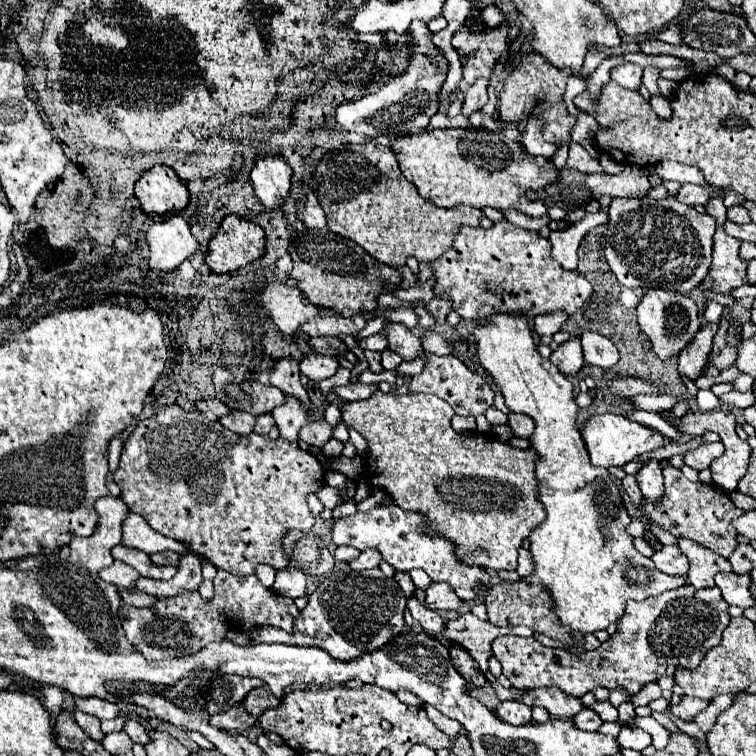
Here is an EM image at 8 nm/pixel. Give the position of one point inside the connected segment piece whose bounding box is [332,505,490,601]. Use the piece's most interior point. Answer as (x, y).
(397, 535)

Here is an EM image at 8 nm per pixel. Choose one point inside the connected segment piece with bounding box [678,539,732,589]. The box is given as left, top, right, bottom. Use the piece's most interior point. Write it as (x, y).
(704, 564)

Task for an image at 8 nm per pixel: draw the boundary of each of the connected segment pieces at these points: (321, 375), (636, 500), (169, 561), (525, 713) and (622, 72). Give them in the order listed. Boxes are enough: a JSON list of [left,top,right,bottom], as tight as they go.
[[300,353,340,383],[622,475,642,505],[150,551,180,565],[496,701,530,725],[612,65,642,89]]

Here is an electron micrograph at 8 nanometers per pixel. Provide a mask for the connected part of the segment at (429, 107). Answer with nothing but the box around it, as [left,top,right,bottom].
[336,21,448,137]

